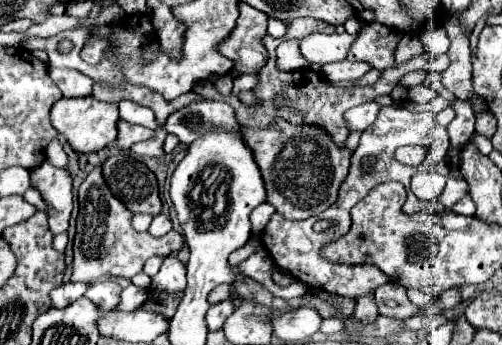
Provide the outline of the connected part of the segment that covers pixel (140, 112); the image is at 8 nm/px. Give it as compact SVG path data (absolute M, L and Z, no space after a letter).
M122 100L118 106L120 106L120 118L124 118L124 120L128 120L132 124L148 126L154 131L160 127L160 124L156 122L154 112L150 112L150 108L144 108L144 106L128 102L128 100Z

